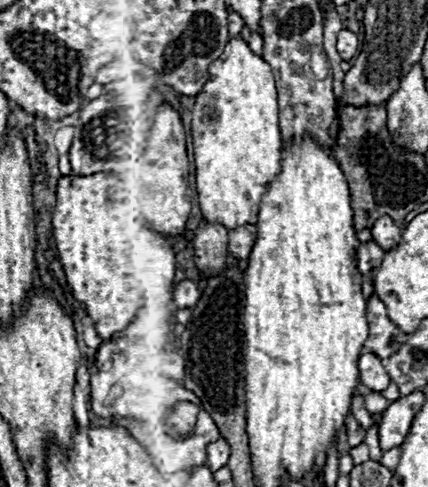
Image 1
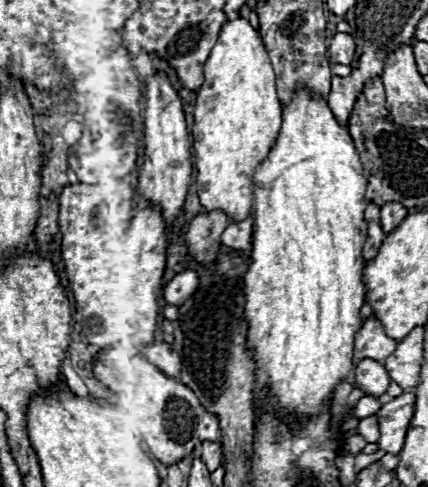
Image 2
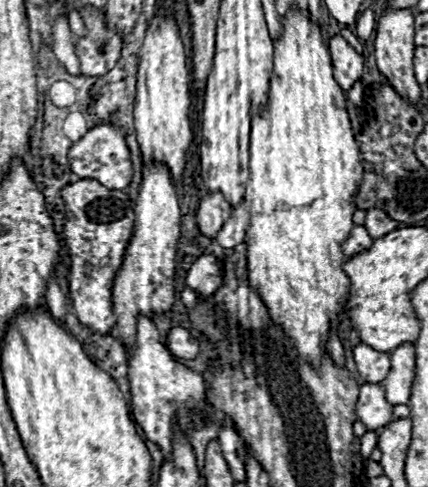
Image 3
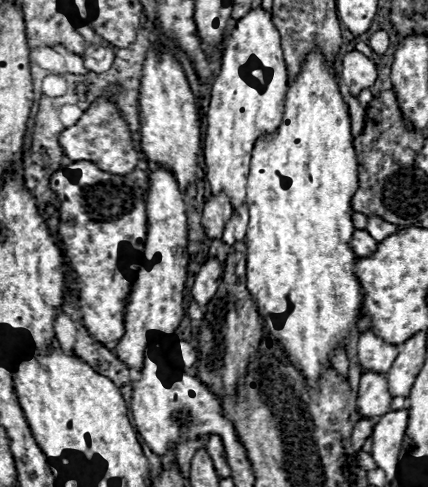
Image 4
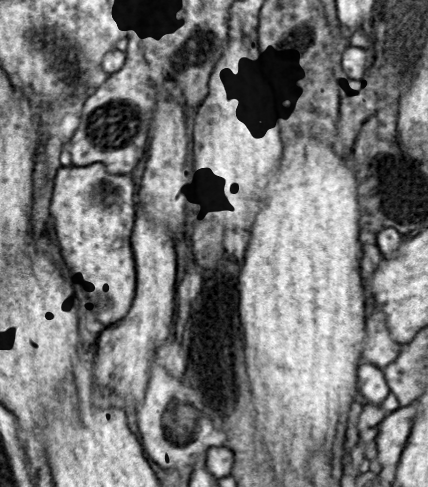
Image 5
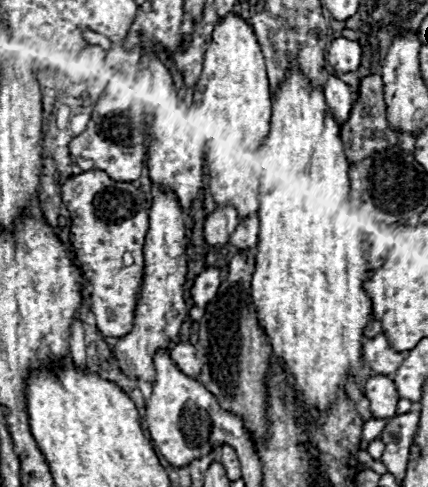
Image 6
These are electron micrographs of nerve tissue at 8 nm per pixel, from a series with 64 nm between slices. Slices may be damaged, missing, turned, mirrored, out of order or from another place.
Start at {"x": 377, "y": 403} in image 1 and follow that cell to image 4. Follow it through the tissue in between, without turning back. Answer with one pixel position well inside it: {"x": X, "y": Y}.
{"x": 364, "y": 429}

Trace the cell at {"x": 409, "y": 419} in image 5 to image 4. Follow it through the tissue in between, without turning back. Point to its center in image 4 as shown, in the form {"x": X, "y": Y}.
{"x": 388, "y": 433}

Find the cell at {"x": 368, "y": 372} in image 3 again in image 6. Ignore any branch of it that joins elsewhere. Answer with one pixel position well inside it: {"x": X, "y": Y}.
{"x": 378, "y": 355}

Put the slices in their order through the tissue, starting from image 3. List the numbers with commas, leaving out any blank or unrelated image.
3, 4, 6, 2, 5, 1

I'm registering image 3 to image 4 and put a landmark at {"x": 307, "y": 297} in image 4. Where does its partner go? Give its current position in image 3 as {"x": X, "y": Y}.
{"x": 306, "y": 304}

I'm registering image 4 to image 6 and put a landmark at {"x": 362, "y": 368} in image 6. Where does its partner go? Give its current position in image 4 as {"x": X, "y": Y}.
{"x": 357, "y": 361}

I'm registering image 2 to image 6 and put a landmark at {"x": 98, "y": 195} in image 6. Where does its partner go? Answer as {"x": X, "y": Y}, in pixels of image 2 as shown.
{"x": 94, "y": 208}

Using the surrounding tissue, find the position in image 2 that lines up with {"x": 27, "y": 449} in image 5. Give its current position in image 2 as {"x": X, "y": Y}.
{"x": 17, "y": 445}

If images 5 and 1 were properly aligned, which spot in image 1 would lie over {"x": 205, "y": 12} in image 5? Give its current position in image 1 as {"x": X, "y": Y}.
{"x": 202, "y": 0}

